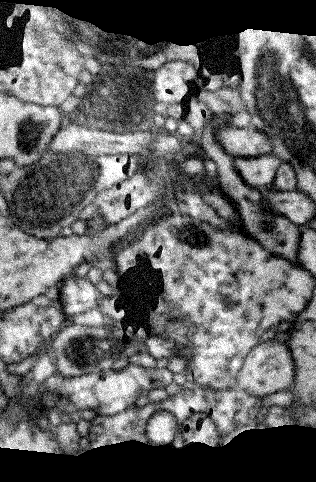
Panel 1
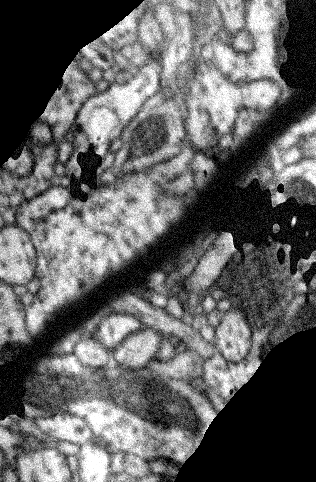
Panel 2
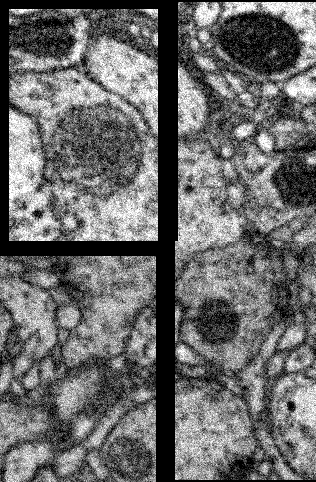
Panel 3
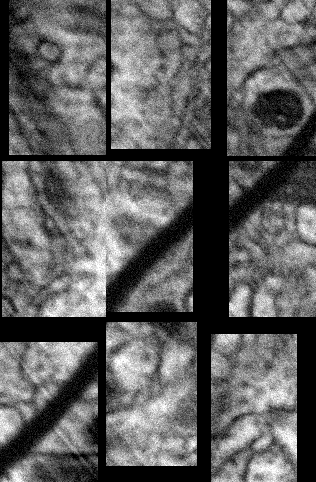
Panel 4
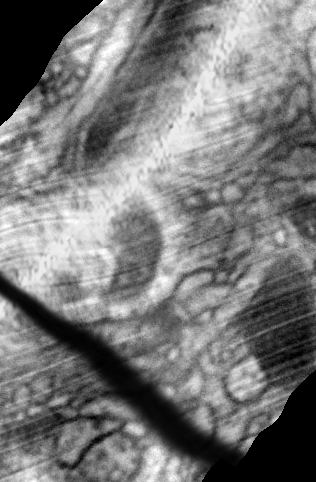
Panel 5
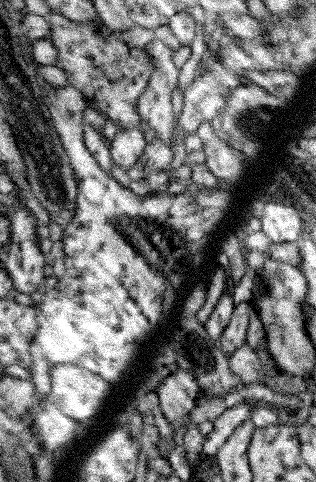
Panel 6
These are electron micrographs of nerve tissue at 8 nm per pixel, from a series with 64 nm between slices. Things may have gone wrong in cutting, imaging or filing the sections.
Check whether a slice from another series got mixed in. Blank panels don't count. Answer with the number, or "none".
3

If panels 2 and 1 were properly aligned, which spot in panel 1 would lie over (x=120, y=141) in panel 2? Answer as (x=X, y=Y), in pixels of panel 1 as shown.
(x=111, y=366)

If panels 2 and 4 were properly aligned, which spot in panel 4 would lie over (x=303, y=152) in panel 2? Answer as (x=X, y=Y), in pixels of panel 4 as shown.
(x=241, y=79)

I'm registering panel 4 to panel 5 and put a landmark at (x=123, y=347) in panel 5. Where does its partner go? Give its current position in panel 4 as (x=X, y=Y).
(x=168, y=280)

